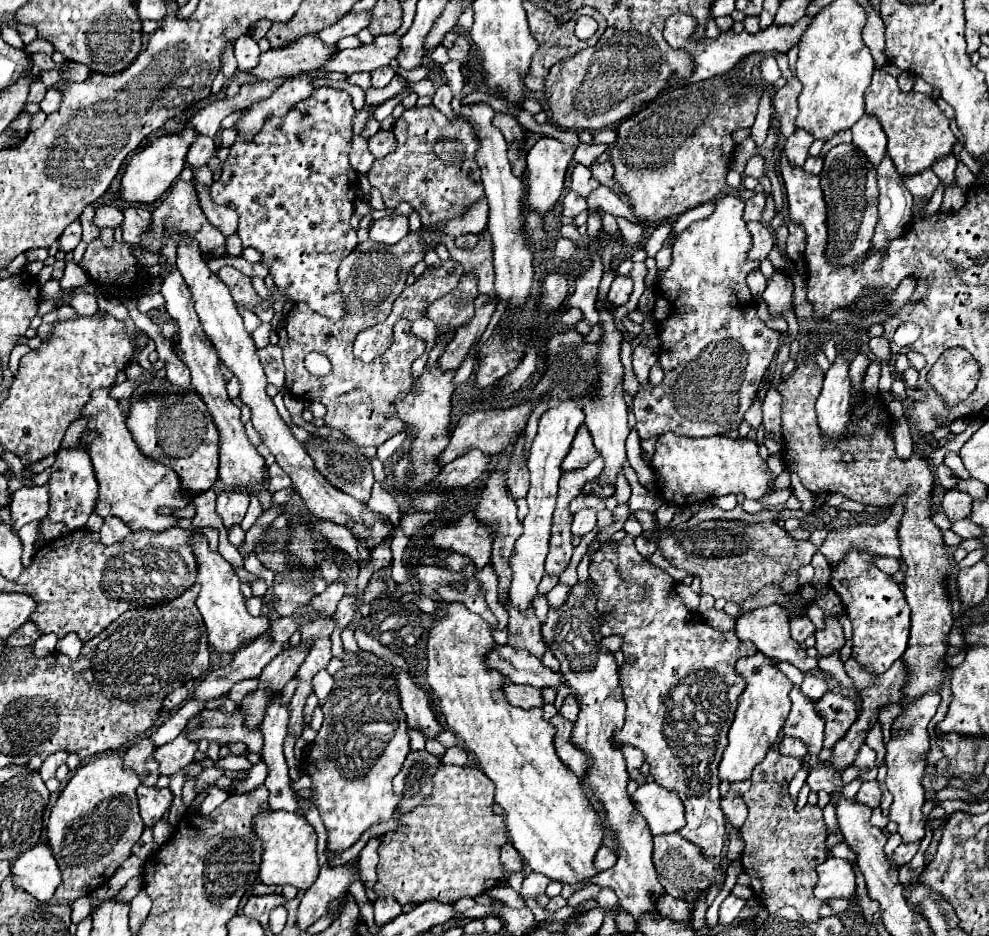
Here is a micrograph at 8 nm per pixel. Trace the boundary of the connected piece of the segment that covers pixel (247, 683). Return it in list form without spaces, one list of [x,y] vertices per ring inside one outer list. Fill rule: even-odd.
[[[245,679],[233,685],[228,693],[228,696],[237,704],[239,707],[247,694],[254,691],[258,686],[258,680]]]

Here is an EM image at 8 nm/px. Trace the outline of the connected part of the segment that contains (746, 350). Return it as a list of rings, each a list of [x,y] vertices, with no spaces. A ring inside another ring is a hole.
[[[737,196],[717,198],[715,212],[705,220],[693,222],[677,236],[671,266],[657,272],[657,300],[653,306],[653,316],[661,338],[657,354],[665,378],[659,386],[639,386],[637,394],[633,396],[637,420],[635,430],[641,440],[661,436],[665,432],[699,438],[721,436],[729,430],[737,430],[745,412],[755,402],[761,380],[773,362],[781,334],[769,330],[757,318],[754,298],[745,284],[745,278],[759,270],[759,262],[747,258],[747,252],[751,250],[751,236],[743,220],[743,208],[745,202]]]

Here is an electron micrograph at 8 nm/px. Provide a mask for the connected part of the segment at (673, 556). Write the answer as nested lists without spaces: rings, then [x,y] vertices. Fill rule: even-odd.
[[[637,512],[637,520],[643,526],[643,536],[645,538],[657,538],[657,546],[663,554],[663,558],[673,564],[679,570],[685,570],[689,574],[697,574],[701,578],[701,592],[711,594],[713,598],[725,598],[735,604],[745,602],[747,598],[755,596],[763,586],[767,584],[781,584],[783,590],[795,592],[799,590],[797,582],[797,570],[801,566],[807,566],[811,562],[811,556],[817,552],[811,540],[795,540],[791,538],[783,528],[779,528],[777,522],[753,522],[747,524],[743,520],[707,520],[697,524],[693,530],[679,530],[679,532],[669,532],[669,528],[661,528],[655,522],[655,514],[651,512]]]

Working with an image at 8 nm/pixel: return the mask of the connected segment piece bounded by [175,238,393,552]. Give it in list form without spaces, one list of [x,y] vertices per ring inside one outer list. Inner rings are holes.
[[[181,238],[179,244],[177,244],[177,262],[175,264],[177,264],[177,270],[183,274],[187,286],[191,290],[191,296],[195,300],[195,312],[197,312],[197,316],[201,320],[201,326],[203,326],[207,338],[215,346],[215,350],[219,354],[219,360],[241,382],[241,400],[253,412],[251,414],[251,422],[253,422],[255,430],[259,432],[263,444],[275,456],[277,464],[293,480],[293,490],[303,498],[303,502],[305,502],[307,510],[311,512],[311,516],[349,528],[351,534],[357,540],[363,540],[363,546],[369,552],[373,548],[377,548],[379,544],[383,544],[385,540],[389,540],[393,536],[393,524],[391,524],[391,520],[387,516],[383,516],[383,514],[377,514],[377,512],[369,510],[365,502],[359,502],[353,496],[347,496],[341,490],[337,490],[331,484],[327,484],[327,480],[315,470],[313,460],[309,458],[309,454],[303,448],[303,444],[297,442],[297,438],[293,436],[291,428],[281,420],[275,404],[271,402],[271,398],[265,392],[267,380],[263,376],[263,368],[259,364],[257,348],[253,344],[253,338],[251,338],[251,334],[243,326],[243,320],[241,320],[241,316],[239,316],[239,312],[235,308],[235,300],[231,298],[229,288],[219,280],[217,274],[213,274],[209,270],[207,260],[205,260],[203,252],[199,250],[199,242],[195,242],[193,238]]]

